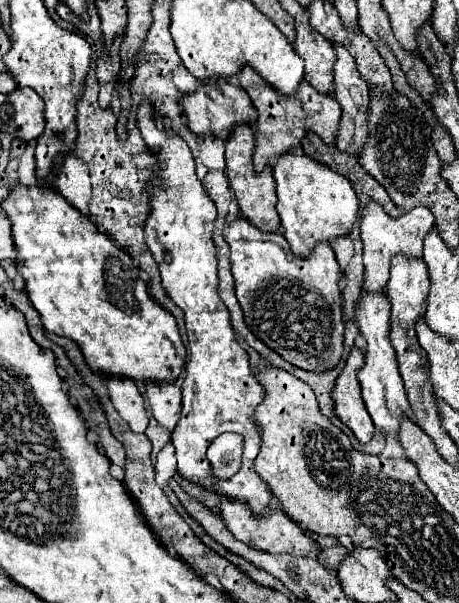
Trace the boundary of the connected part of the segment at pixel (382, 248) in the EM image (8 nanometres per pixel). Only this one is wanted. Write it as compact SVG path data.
M367 200L361 214L361 240L363 240L363 264L365 264L365 282L363 286L369 292L383 290L389 280L389 264L391 256L405 254L405 256L421 256L423 254L423 238L433 226L431 208L413 208L411 212L405 212L399 218L387 216L387 212L375 202Z

